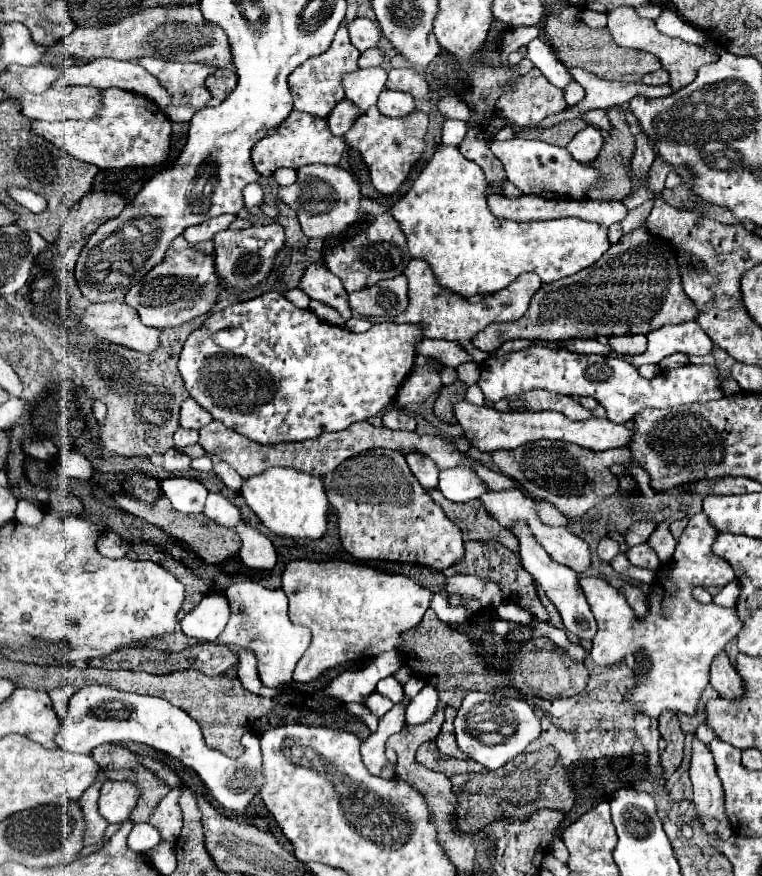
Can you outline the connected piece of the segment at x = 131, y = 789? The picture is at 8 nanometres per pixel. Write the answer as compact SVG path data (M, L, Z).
M106 780L102 784L98 808L108 822L126 822L136 802L138 802L138 786L134 786L134 782Z

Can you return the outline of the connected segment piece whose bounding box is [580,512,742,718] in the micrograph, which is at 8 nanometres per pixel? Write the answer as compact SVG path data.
M694 514L684 528L676 552L668 562L668 570L658 572L652 582L650 612L644 620L636 620L626 598L612 588L604 578L584 576L580 586L592 606L592 614L598 624L598 632L592 640L592 660L600 666L612 666L622 656L646 650L650 656L650 670L642 680L636 678L634 690L626 694L632 710L642 710L658 718L662 710L676 710L684 714L696 714L704 688L710 684L710 664L726 648L730 640L742 630L742 620L736 608L724 608L716 604L700 604L692 598L692 586L726 586L734 580L732 566L712 554L712 542L718 530L708 522L706 514Z

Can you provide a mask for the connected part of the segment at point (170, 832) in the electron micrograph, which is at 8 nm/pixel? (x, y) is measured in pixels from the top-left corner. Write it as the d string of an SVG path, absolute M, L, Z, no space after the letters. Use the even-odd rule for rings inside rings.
M174 788L174 792L168 792L154 814L150 816L150 824L160 828L164 840L176 840L180 830L182 830L182 810L178 806L180 798L180 788Z

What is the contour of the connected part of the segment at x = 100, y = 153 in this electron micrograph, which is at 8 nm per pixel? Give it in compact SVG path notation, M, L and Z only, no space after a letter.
M106 88L102 90L102 110L96 118L80 122L80 120L62 120L62 122L32 122L32 132L54 142L56 146L68 150L74 158L84 160L88 164L94 164L98 168L130 168L130 166L158 166L168 158L170 150L170 120L158 104L154 104L150 98L144 98L134 92L118 90L118 88Z

